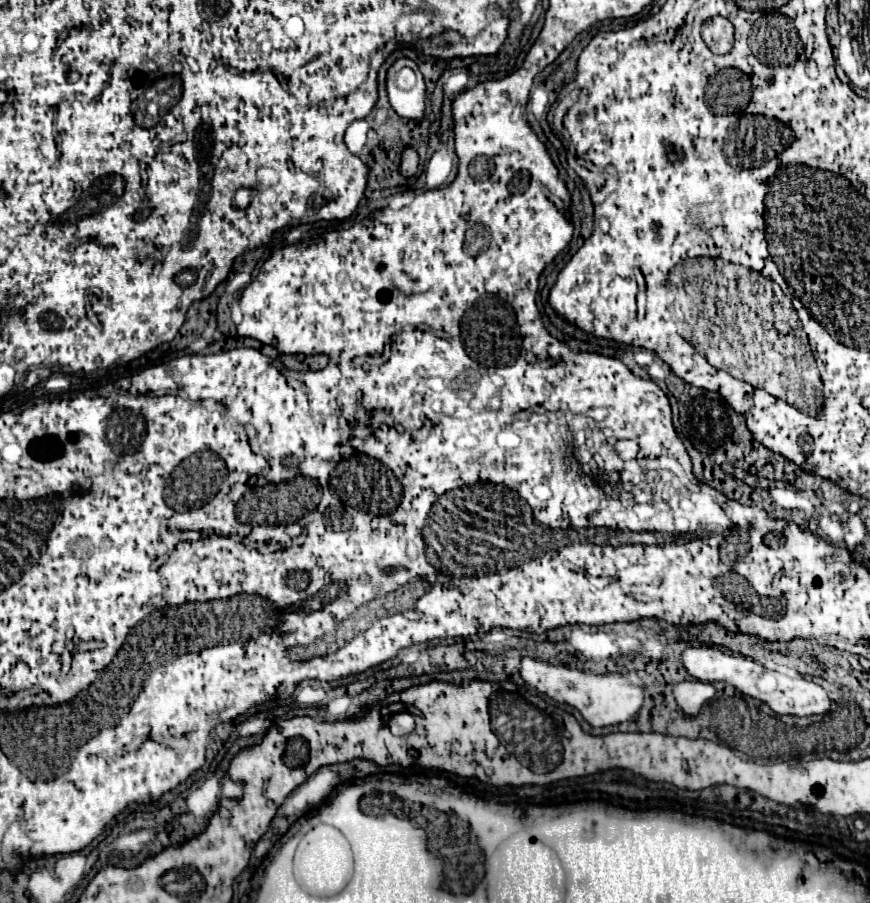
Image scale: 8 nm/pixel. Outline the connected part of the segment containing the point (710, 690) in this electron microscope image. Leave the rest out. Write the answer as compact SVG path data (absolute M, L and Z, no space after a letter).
M700 680L683 681L674 686L674 698L684 716L696 718L704 702L710 702L716 694L716 688L711 683Z

